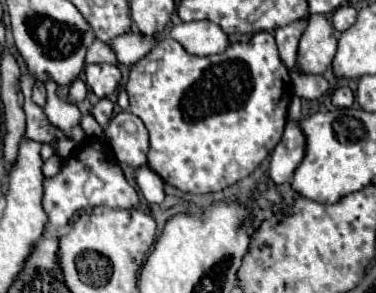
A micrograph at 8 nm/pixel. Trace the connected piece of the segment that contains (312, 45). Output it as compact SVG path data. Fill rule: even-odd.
M310 16L298 44L296 68L302 74L324 74L336 54L336 34L326 16Z

